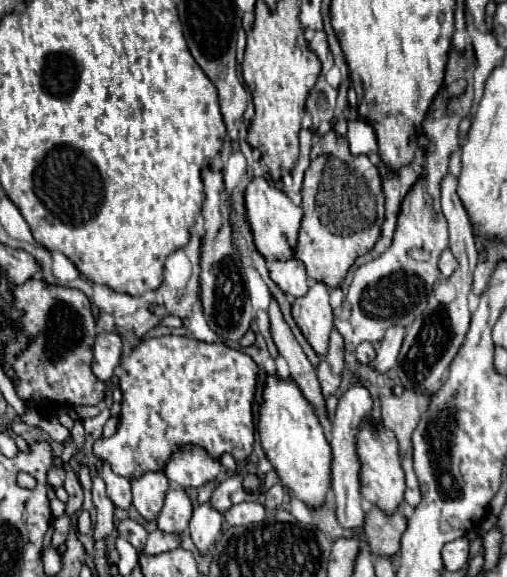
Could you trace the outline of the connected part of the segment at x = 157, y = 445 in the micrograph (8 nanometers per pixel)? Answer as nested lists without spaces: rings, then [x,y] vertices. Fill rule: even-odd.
[[[160,336],[142,340],[122,364],[120,388],[122,388],[122,412],[120,424],[114,436],[100,438],[94,444],[94,454],[110,462],[112,470],[124,478],[138,476],[148,470],[162,470],[170,454],[178,446],[196,444],[202,446],[212,458],[230,452],[238,462],[252,452],[254,444],[254,418],[252,400],[256,392],[258,366],[240,350],[234,350],[222,342],[208,344],[196,338],[184,336]]]

